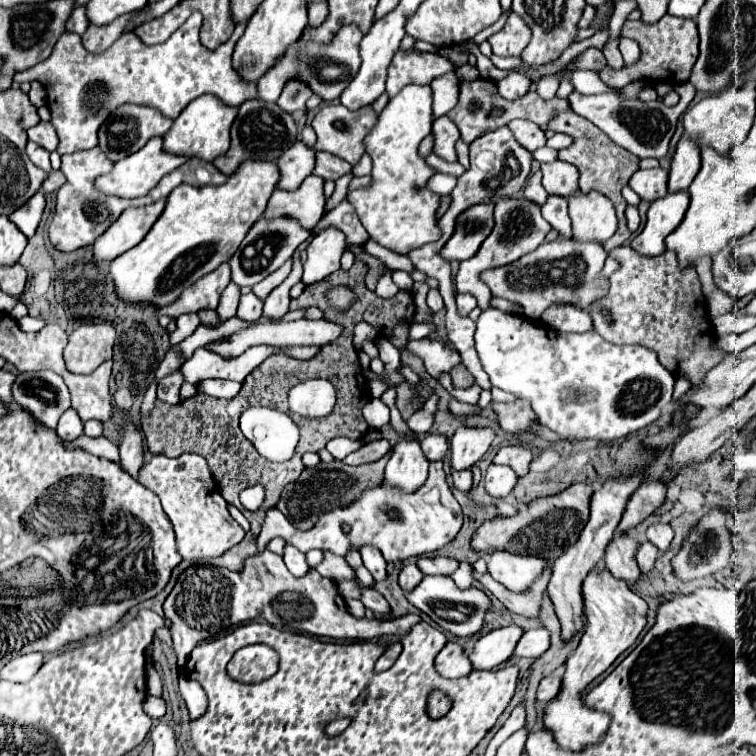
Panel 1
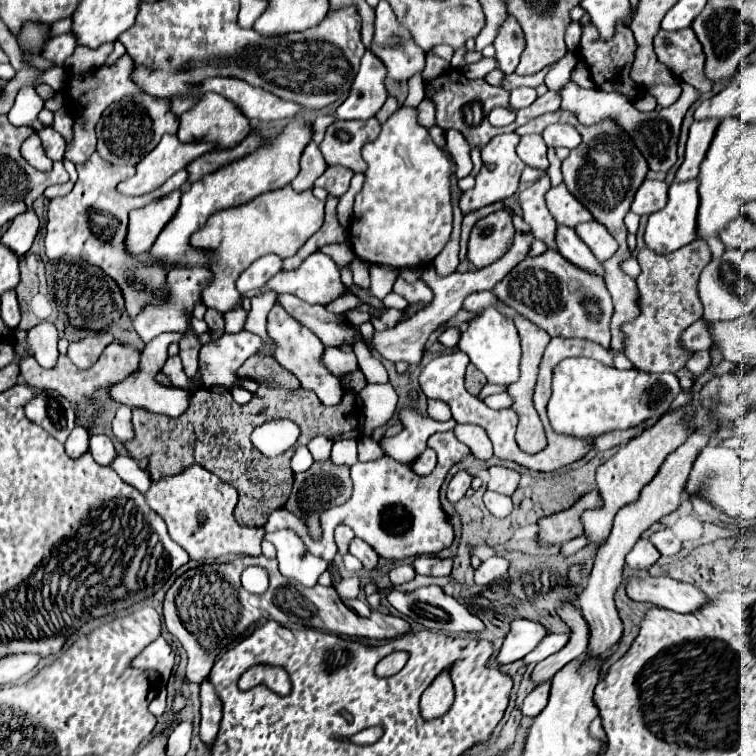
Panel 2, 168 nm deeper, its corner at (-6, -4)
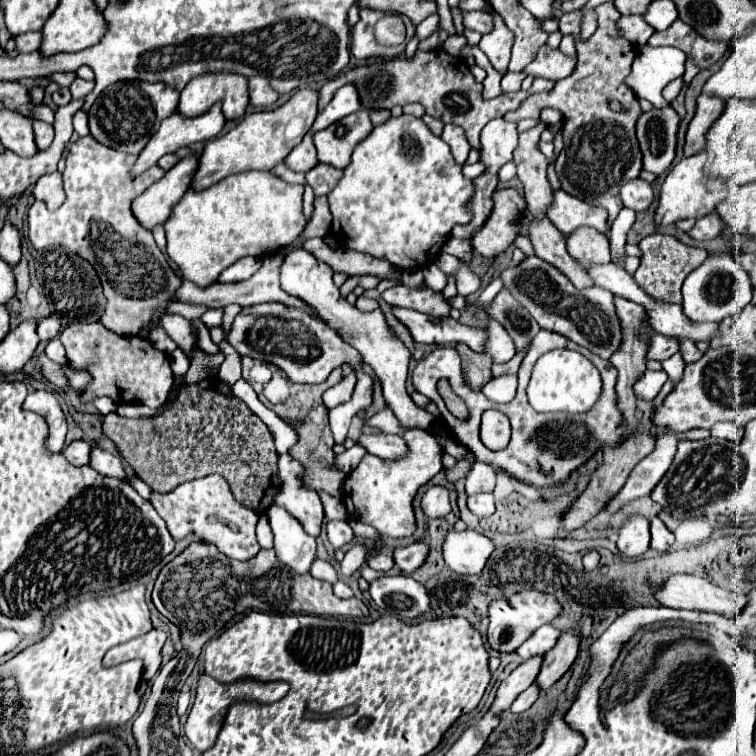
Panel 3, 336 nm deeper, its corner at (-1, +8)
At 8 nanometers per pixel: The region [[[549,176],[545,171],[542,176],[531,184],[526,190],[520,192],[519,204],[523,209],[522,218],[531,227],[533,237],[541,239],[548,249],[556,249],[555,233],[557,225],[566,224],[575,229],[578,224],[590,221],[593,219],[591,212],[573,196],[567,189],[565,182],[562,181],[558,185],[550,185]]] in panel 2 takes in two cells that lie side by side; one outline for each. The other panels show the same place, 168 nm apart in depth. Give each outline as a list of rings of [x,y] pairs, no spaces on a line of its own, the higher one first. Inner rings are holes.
[[[545,171],[543,172],[542,176],[531,184],[526,190],[520,192],[519,204],[521,204],[521,208],[523,209],[522,218],[525,222],[531,227],[531,232],[533,233],[533,237],[536,239],[541,239],[544,244],[548,247],[548,249],[556,249],[555,243],[555,233],[557,231],[557,222],[555,217],[551,215],[548,206],[546,205],[545,201],[545,193],[547,189],[550,188],[550,180],[549,176],[546,175]]]
[[[564,181],[558,185],[550,185],[544,198],[558,225],[566,224],[575,229],[578,224],[593,219],[591,212],[569,192]]]

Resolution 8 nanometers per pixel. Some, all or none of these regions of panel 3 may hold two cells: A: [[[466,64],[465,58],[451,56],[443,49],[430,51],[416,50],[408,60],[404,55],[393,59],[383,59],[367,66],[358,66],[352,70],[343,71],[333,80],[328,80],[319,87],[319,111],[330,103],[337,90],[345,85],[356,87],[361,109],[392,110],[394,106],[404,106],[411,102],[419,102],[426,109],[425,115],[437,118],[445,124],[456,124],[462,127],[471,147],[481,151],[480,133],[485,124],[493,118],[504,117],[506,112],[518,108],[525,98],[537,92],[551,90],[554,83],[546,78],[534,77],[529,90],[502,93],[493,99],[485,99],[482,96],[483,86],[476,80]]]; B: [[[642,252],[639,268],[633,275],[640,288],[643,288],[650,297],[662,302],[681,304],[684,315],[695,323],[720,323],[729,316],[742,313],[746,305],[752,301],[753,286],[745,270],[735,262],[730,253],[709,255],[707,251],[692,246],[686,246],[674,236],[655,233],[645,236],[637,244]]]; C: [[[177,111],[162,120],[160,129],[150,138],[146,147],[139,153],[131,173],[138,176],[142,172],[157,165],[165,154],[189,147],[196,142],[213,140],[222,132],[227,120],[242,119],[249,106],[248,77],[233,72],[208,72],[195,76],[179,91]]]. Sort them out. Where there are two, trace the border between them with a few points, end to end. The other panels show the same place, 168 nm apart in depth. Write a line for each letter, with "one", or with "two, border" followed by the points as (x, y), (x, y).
A: one
B: two, border (709, 256), (684, 279), (680, 290), (682, 294), (681, 303)
C: two, border (177, 110), (186, 117), (193, 117), (207, 110), (216, 101), (219, 101), (226, 121)

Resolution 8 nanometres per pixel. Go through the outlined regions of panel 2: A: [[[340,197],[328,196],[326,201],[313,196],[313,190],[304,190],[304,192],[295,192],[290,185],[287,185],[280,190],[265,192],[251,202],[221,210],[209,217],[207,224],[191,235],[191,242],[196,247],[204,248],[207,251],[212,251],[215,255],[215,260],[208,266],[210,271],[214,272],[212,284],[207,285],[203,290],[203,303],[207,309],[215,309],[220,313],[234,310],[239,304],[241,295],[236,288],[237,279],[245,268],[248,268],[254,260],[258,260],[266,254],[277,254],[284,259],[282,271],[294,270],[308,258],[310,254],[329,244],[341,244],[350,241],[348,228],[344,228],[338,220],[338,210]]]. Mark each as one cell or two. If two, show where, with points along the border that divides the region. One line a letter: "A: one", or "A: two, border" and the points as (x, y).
A: two, border (325, 201), (323, 221), (318, 230), (292, 256), (284, 259)

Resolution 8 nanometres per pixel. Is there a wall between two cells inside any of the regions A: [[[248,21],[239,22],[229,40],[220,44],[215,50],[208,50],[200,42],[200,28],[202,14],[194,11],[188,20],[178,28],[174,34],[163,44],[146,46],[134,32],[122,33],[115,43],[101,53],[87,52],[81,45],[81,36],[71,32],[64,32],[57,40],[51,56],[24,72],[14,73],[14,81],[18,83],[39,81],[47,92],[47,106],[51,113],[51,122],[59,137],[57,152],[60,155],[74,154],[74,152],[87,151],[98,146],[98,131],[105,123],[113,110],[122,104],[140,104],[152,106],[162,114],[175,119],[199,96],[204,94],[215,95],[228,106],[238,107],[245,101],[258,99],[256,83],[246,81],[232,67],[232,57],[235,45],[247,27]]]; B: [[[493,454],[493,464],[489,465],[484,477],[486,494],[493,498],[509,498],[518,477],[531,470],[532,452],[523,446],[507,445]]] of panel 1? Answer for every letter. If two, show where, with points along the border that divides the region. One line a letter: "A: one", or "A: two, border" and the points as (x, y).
A: one
B: two, border (493, 464), (505, 464), (517, 477)

